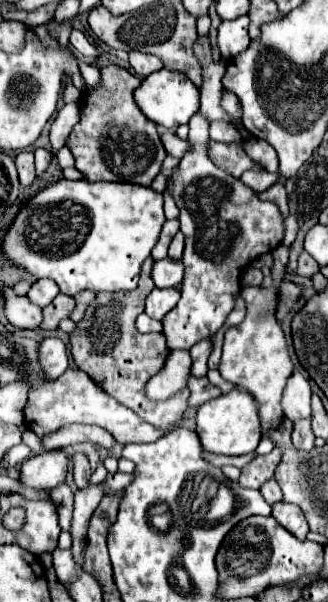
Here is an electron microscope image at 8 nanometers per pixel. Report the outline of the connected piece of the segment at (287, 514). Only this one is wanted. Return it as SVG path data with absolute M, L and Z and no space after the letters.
M278 501L272 505L272 517L282 523L284 529L288 529L292 535L296 535L298 539L306 539L306 533L310 531L308 529L308 523L300 511L298 505L290 505L286 501Z

